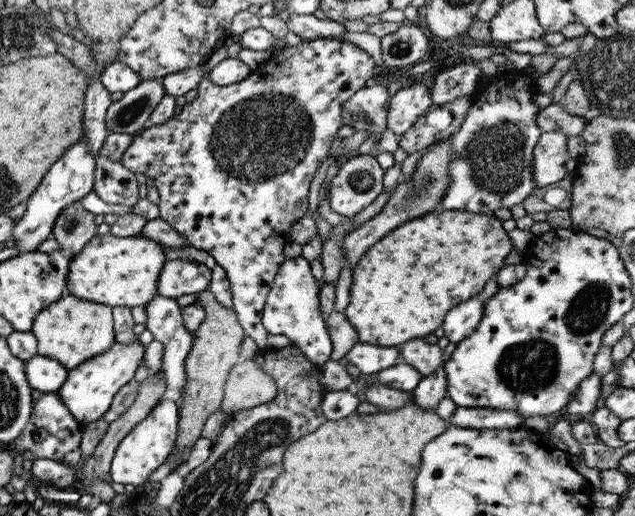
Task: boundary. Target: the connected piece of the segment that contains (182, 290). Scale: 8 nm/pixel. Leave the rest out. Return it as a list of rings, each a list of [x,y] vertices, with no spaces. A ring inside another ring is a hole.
[[[189,259],[167,261],[157,281],[159,296],[178,298],[182,295],[201,293],[211,283],[212,269]]]

